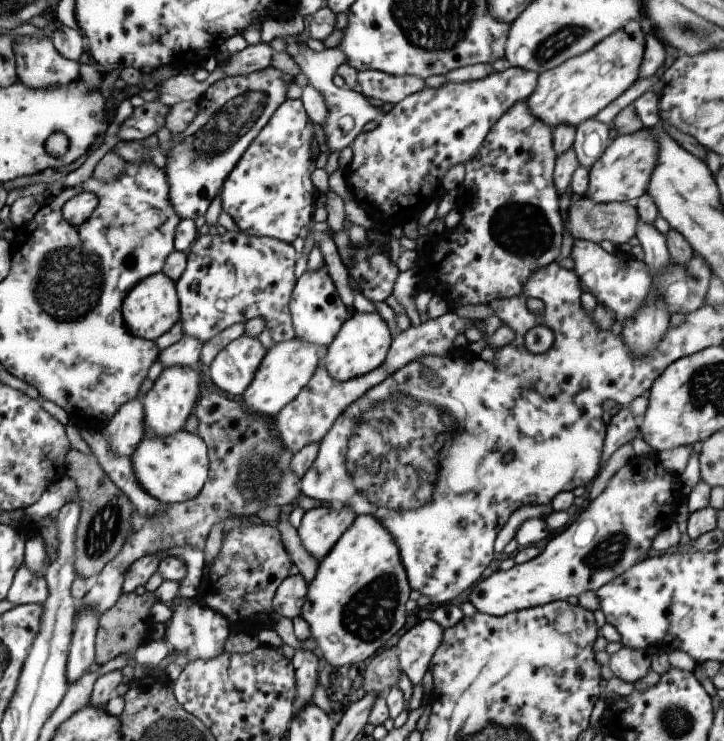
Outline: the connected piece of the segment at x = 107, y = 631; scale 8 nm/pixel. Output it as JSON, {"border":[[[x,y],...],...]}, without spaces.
{"border":[[[134,592],[121,594],[112,608],[106,610],[99,618],[99,628],[95,638],[95,662],[103,665],[120,654],[128,654],[130,650],[136,650],[141,644],[150,642],[150,632],[156,623],[150,616],[150,608],[156,604],[156,596],[153,592],[145,592],[138,595]]]}

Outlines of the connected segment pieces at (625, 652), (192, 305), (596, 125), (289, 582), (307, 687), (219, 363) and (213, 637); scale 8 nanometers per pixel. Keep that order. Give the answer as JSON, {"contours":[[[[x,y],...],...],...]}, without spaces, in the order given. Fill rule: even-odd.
{"contours":[[[[622,647],[610,655],[610,670],[624,682],[636,684],[650,672],[651,657],[645,651]]],[[[220,230],[217,235],[210,233],[198,235],[190,248],[187,252],[186,270],[180,276],[180,280],[175,282],[186,336],[198,338],[205,345],[216,334],[220,334],[234,324],[246,324],[250,319],[264,318],[266,328],[271,331],[275,344],[295,338],[289,310],[292,291],[297,281],[294,265],[299,258],[294,246],[274,238],[254,237],[242,232]]],[[[588,118],[576,127],[573,148],[580,165],[587,169],[591,168],[602,153],[606,152],[611,143],[609,139],[611,132],[611,125],[595,118]]],[[[300,573],[285,578],[276,588],[272,600],[273,612],[279,617],[291,619],[301,616],[302,607],[307,600],[308,585]]],[[[298,648],[291,661],[296,674],[296,698],[294,698],[294,714],[300,712],[306,704],[312,703],[312,692],[316,690],[318,681],[319,659],[312,651]]],[[[240,336],[218,352],[210,364],[210,378],[224,394],[240,396],[246,392],[266,356],[267,349],[258,338]]],[[[178,594],[169,602],[169,607],[174,614],[167,626],[166,642],[171,650],[180,654],[176,659],[177,664],[184,667],[188,662],[198,660],[198,658],[210,660],[225,651],[224,644],[232,631],[231,623],[226,620],[226,617],[199,601],[194,602],[190,598],[180,598]]]]}

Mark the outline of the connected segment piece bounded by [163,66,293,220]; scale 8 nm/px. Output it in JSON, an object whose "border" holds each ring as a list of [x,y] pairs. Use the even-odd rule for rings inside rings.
{"border":[[[268,66],[264,70],[240,75],[238,78],[228,78],[228,92],[216,92],[216,96],[208,94],[202,95],[198,103],[198,113],[190,125],[179,136],[172,137],[170,142],[170,152],[166,157],[166,166],[163,168],[166,173],[166,180],[170,190],[170,202],[172,208],[178,212],[182,219],[200,218],[204,216],[210,202],[220,194],[224,180],[228,178],[230,171],[236,166],[240,157],[252,142],[260,134],[260,130],[266,126],[266,123],[274,116],[274,112],[286,102],[286,92],[288,84],[293,82],[290,74],[283,73]]]}

